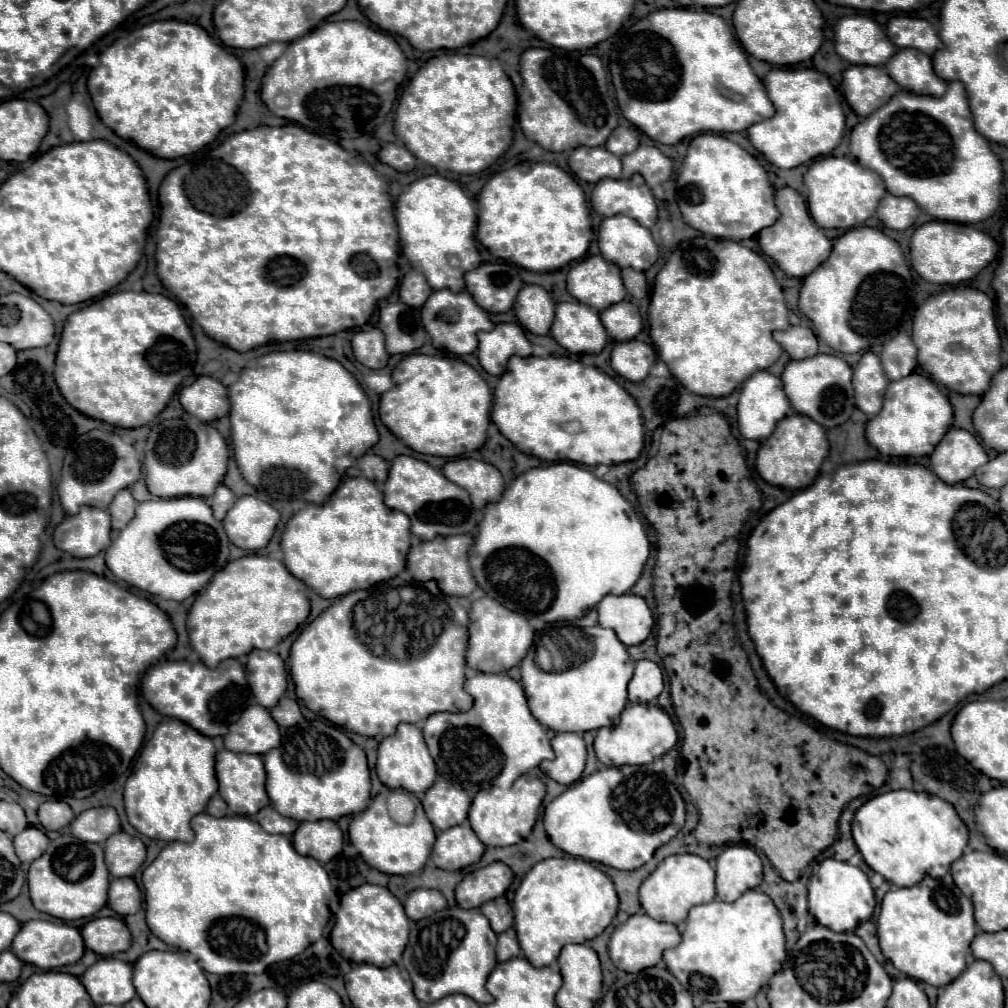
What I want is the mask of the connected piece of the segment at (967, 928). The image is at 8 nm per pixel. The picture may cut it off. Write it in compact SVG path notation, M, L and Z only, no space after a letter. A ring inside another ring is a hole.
M924 878L912 888L890 890L880 906L878 940L882 954L906 976L932 986L946 986L966 968L966 954L976 936L972 900L954 884Z

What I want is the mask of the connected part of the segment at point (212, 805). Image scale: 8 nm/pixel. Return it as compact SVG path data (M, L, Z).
M214 794L212 800L208 802L206 812L208 812L210 816L226 816L226 814L228 814L228 804L220 798L220 794Z

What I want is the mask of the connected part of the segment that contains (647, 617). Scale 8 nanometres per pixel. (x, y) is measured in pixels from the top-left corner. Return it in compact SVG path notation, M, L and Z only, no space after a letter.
M636 594L606 596L598 606L598 624L612 628L626 646L642 644L652 632L654 618L644 598Z

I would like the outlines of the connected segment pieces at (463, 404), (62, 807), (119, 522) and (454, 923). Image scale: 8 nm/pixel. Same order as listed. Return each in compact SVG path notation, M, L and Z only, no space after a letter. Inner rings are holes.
M412 353L392 370L394 386L380 398L380 420L420 454L456 458L478 450L490 424L492 394L484 378L454 356Z
M46 800L38 808L38 820L46 830L60 830L74 820L74 812L62 800Z
M120 490L116 494L116 498L112 500L108 512L112 516L112 528L114 530L122 530L132 518L134 518L134 510L136 510L136 500L130 494L130 490Z
M446 908L430 918L412 922L410 942L402 962L410 974L414 994L420 1002L436 1002L448 994L466 994L478 1004L490 1004L494 998L484 988L488 974L496 966L496 934L488 920L476 910Z

